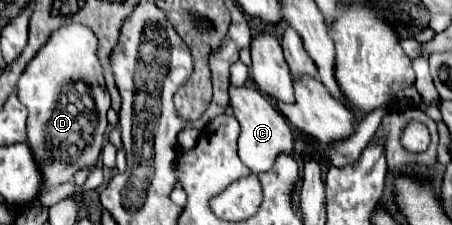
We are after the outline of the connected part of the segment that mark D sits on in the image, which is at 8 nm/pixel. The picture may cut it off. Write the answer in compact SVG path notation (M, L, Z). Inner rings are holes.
M78 23L56 29L50 35L50 41L46 41L46 45L42 45L42 49L26 65L18 81L18 99L28 109L28 143L42 167L44 187L70 181L76 169L94 165L102 151L108 127L106 111L110 109L110 93L104 85L102 65L98 61L98 39L94 37L94 31Z

